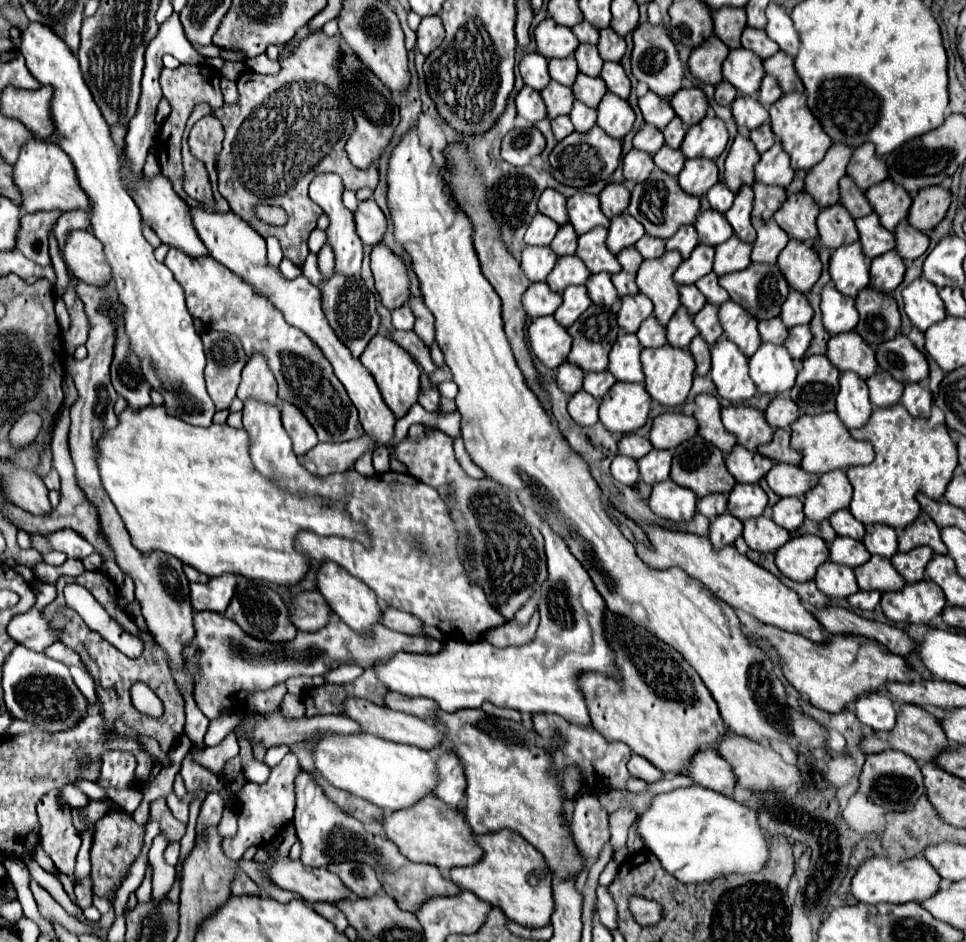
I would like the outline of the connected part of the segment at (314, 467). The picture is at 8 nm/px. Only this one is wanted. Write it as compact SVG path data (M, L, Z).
M368 436L350 442L316 444L316 448L312 448L302 456L302 466L314 476L328 476L340 470L348 470L350 464L356 462L360 454L374 448L376 444Z

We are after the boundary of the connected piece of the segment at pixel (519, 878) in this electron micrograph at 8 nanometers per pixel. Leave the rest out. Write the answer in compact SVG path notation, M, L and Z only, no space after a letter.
M500 830L484 836L476 836L476 844L482 848L482 858L464 868L452 868L450 878L464 890L474 892L478 898L498 906L510 920L524 926L546 926L552 916L552 874L546 866L544 856L528 844L520 834L510 830Z

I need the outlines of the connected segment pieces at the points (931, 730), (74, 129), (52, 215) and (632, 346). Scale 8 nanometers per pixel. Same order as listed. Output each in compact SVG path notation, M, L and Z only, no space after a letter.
M902 704L902 706L900 706L900 712L898 712L898 716L896 716L896 726L894 726L890 732L866 734L866 736L862 738L862 742L860 742L860 750L862 750L864 754L884 752L884 750L890 748L890 750L900 750L900 752L912 756L914 760L920 760L920 758L922 758L922 760L934 760L936 754L942 752L942 750L946 750L948 746L950 746L950 742L948 742L948 738L944 736L938 720L936 720L930 712L922 710L922 708L916 706L916 704Z
M30 22L22 30L20 40L20 52L26 58L26 66L32 76L42 86L52 86L54 90L50 102L54 122L52 138L54 144L70 156L80 188L90 200L92 232L104 244L118 300L124 306L130 348L140 356L144 376L152 388L164 396L164 406L170 414L180 416L184 422L194 426L200 426L200 422L212 422L216 410L204 384L206 354L184 304L184 290L174 280L172 272L164 264L156 262L154 248L142 236L138 206L120 180L120 150L84 82L76 56L64 40L56 36L56 32L38 22Z
M36 212L36 214L24 214L20 218L20 232L16 240L16 250L20 250L28 260L32 260L38 266L48 266L48 230L58 220L62 212Z
M620 332L616 344L610 350L608 370L622 382L644 382L644 372L640 364L642 344L636 334Z

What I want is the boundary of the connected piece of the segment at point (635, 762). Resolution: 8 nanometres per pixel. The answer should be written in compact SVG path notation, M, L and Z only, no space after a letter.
M632 754L630 762L628 762L628 770L634 778L642 778L646 782L658 782L662 780L666 774L662 770L658 770L652 762L648 762L646 758L638 756L638 754Z

